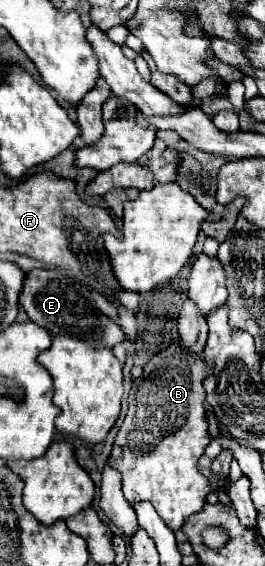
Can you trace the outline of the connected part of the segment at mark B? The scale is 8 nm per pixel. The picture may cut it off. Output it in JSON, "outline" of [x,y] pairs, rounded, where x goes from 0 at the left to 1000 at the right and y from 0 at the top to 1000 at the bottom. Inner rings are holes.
{"outline":[[[683,602],[592,624],[540,648],[540,663],[517,670],[517,694],[487,694],[479,737],[434,772],[434,786],[419,800],[419,825],[449,829],[464,839],[472,882],[487,889],[540,882],[570,885],[600,913],[653,938],[675,938],[713,910],[758,903],[781,875],[811,864],[811,857],[796,857],[743,829],[743,811],[766,804],[774,790],[796,779],[796,765],[781,761],[781,740],[766,740],[766,733],[781,733],[781,716],[774,716],[781,698],[766,673],[789,663],[804,663],[804,648],[796,641],[781,641],[774,627],[706,627],[706,620],[691,620]]]}

